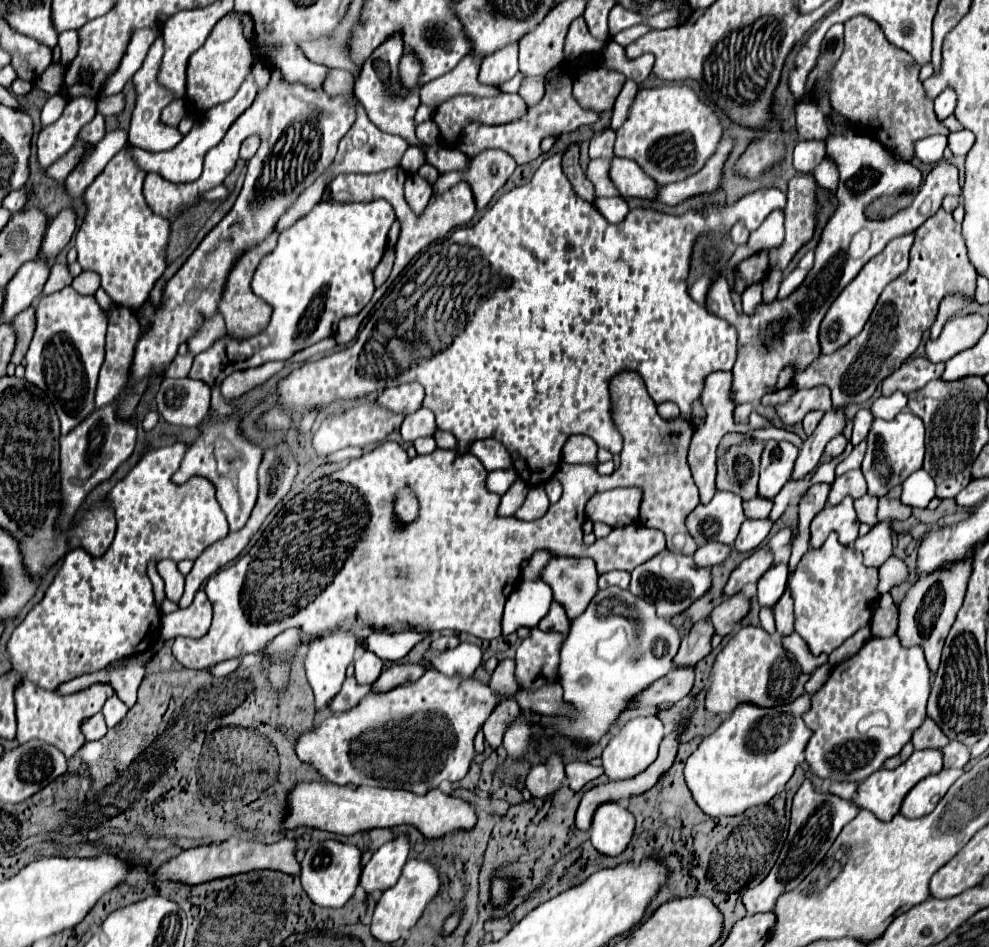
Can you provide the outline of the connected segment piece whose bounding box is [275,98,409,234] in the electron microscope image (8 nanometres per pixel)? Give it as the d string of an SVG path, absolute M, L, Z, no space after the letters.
M355 98L355 112L357 112L357 118L353 122L353 126L349 128L349 132L343 136L343 140L339 142L339 152L333 160L333 164L297 198L297 204L293 204L293 208L289 208L289 212L285 212L285 218L281 218L275 226L275 232L281 234L283 230L287 230L289 226L293 226L299 218L303 218L315 204L321 202L327 186L331 184L331 180L339 174L347 174L347 172L363 172L363 174L369 174L369 172L381 172L381 170L387 170L387 168L393 168L393 166L399 166L405 150L409 148L409 142L401 136L395 136L395 134L385 134L383 130L379 130L373 122L369 122L367 118L367 112L365 108L361 108L359 100Z

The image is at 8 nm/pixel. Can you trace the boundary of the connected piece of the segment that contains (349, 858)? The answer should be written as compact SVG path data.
M323 840L305 852L301 868L301 884L309 898L323 908L341 908L355 892L361 876L361 850L339 840Z

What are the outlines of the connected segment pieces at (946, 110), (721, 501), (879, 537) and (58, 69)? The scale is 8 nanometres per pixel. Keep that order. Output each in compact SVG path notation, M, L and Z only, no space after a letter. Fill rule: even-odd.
M945 88L937 98L935 98L935 114L939 120L947 118L953 114L957 104L957 94L953 92L953 88Z
M717 490L709 504L699 504L687 516L687 530L699 546L713 540L733 544L743 522L743 498L733 492Z
M891 520L877 522L875 526L871 526L869 534L859 536L855 540L853 548L857 548L859 552L863 552L865 564L873 564L873 566L879 568L891 556L893 534L895 534L895 530L893 530Z
M61 62L51 64L47 70L39 77L36 84L42 90L45 90L49 96L59 93L61 84L64 80L65 68Z

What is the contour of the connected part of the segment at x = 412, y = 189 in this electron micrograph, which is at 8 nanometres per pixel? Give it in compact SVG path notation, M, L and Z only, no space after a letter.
M419 174L409 176L409 180L405 182L405 200L417 216L423 214L423 210L429 202L429 196L433 196L431 186Z

